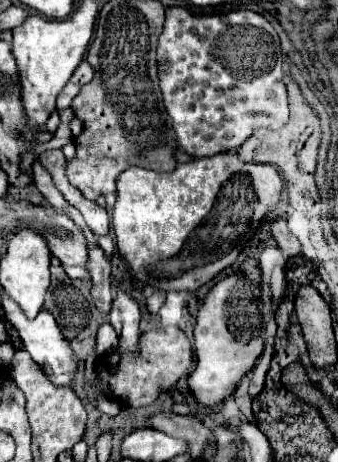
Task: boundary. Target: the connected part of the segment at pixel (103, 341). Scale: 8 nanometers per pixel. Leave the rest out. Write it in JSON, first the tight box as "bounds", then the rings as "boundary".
{"bounds":[97,323,117,355],"boundary":[[[103,323],[97,331],[97,355],[105,355],[117,349],[117,335],[109,323]]]}

